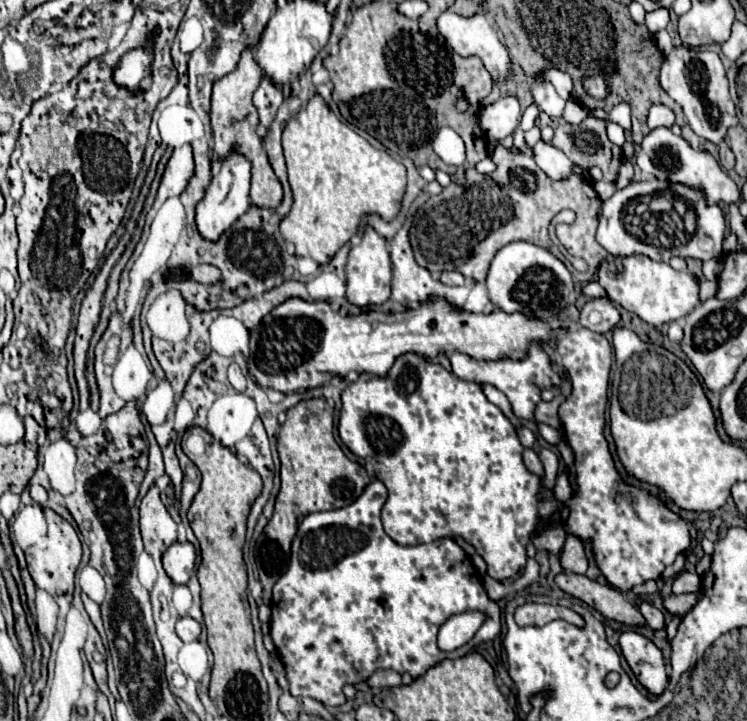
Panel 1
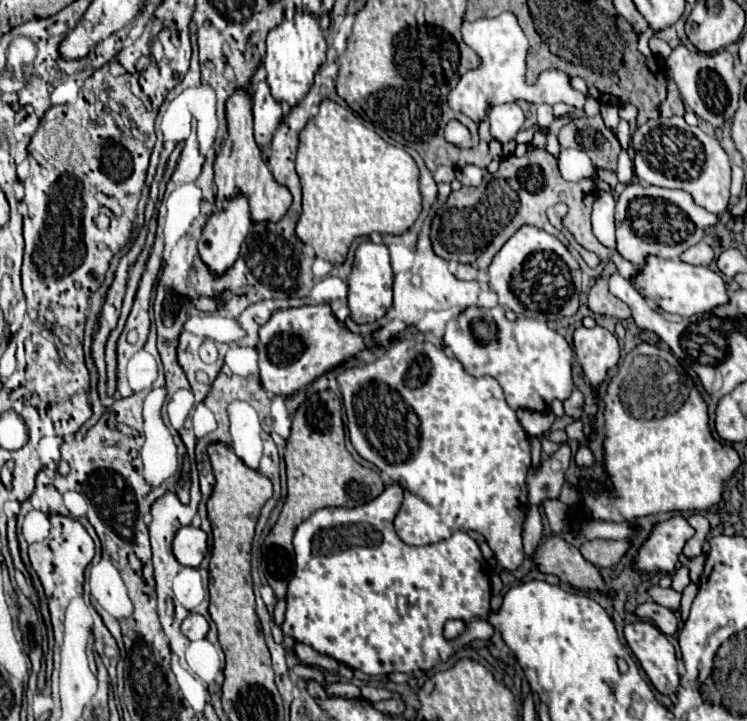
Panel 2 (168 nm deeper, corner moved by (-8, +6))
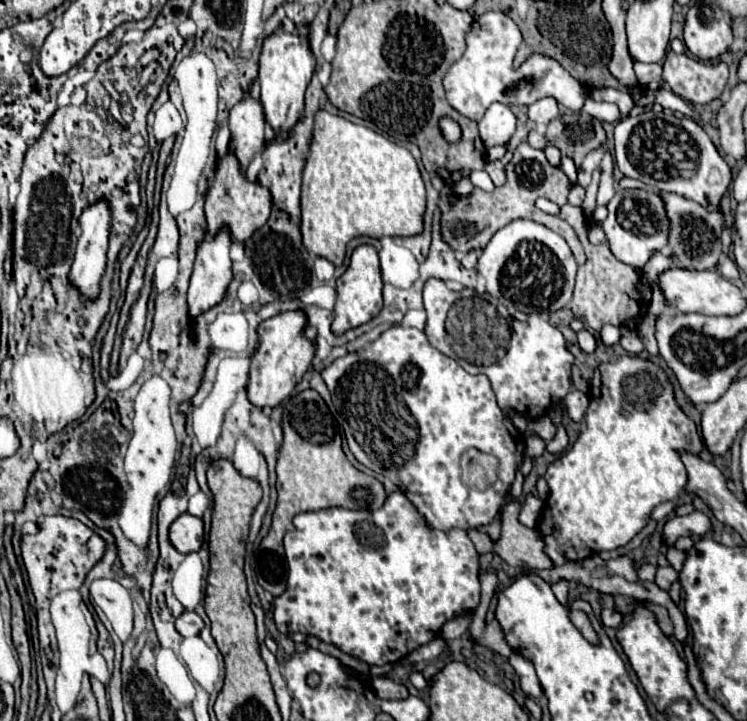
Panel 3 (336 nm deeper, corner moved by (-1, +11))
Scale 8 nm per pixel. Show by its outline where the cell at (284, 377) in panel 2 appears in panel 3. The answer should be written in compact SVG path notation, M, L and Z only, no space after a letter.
M285 311L271 319L265 319L257 327L259 347L251 357L251 373L247 395L257 407L274 408L285 400L301 381L303 373L309 369L315 357L315 341L305 337L307 315L303 311Z

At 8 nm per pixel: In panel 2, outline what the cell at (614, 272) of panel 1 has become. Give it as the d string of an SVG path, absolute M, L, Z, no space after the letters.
M648 256L646 266L634 278L634 286L654 306L660 306L662 310L680 314L680 316L706 314L706 312L714 310L716 306L724 306L730 302L728 288L720 274L712 272L706 266L684 264L682 260L664 260L658 256Z

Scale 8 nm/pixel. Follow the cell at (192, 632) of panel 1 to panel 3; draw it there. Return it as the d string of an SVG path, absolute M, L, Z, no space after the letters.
M183 611L177 621L175 621L175 627L177 631L183 635L183 637L193 637L193 635L199 635L199 631L203 629L203 619L195 613L195 611Z

